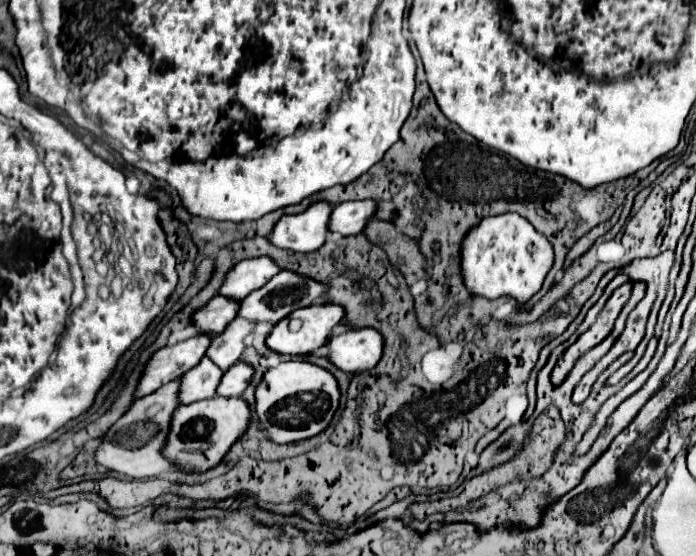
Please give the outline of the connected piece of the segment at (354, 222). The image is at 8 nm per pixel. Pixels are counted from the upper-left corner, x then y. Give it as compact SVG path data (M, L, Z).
M373 200L363 202L341 202L333 206L331 218L329 218L329 232L341 234L341 236L353 236L359 234L365 224L375 216L377 204Z

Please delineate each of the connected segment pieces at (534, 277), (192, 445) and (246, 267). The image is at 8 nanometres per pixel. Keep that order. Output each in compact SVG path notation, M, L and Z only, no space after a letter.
M507 212L487 216L475 224L465 234L465 240L461 240L459 260L461 278L469 296L487 300L509 296L519 304L527 304L541 290L543 280L553 266L553 246L543 234L535 232L528 220L516 212Z
M215 396L209 400L179 406L177 412L173 412L171 416L169 438L165 440L165 448L161 448L161 454L181 472L189 474L205 472L223 460L225 452L245 432L247 424L249 424L249 408L241 398Z
M249 258L235 264L233 270L227 272L217 294L233 296L233 300L245 298L249 292L267 284L279 272L277 264L271 258Z

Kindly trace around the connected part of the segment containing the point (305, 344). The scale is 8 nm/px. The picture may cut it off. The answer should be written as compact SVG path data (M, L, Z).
M321 304L321 306L309 306L309 308L301 308L289 316L285 316L285 320L279 320L273 330L269 332L265 344L267 348L271 348L273 352L279 354L289 354L289 356L305 356L315 348L321 348L331 330L341 324L343 320L343 308L337 304Z

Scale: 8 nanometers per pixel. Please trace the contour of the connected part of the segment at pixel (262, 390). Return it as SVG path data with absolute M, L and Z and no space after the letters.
M299 360L271 366L255 388L255 416L273 444L289 444L319 434L331 422L337 404L339 388L335 378L319 366Z

